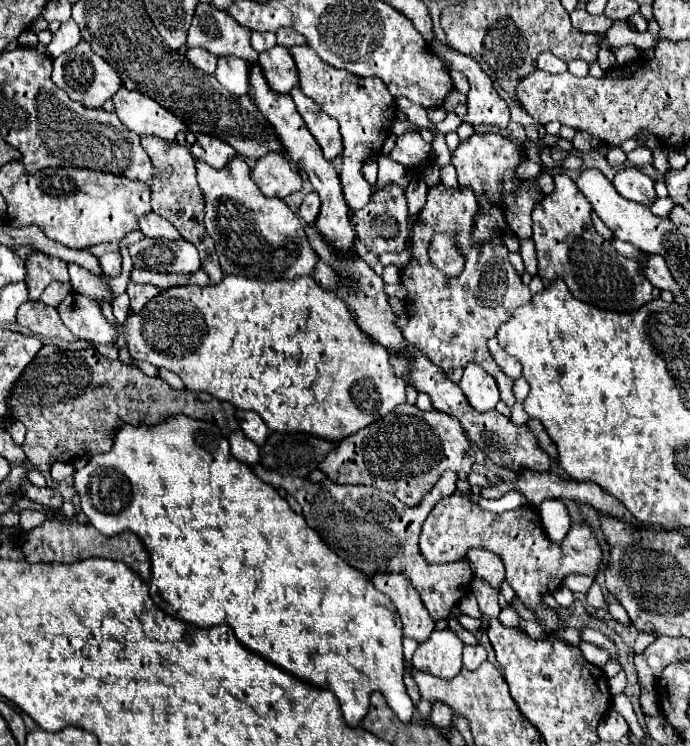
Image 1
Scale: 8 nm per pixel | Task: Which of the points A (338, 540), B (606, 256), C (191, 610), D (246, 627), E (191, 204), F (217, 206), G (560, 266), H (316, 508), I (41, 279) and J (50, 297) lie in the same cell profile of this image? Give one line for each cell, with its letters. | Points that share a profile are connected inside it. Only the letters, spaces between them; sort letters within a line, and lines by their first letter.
A H
B G
C D
E
F
I
J

